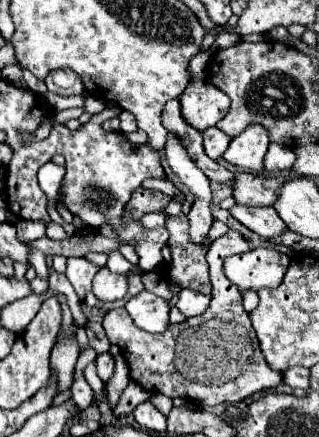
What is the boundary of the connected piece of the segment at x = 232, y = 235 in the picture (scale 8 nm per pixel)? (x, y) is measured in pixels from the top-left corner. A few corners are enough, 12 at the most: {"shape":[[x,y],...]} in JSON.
{"shape":[[209,245],[213,301],[153,335],[105,315],[131,379],[203,409],[283,383],[267,367],[225,257]]}

